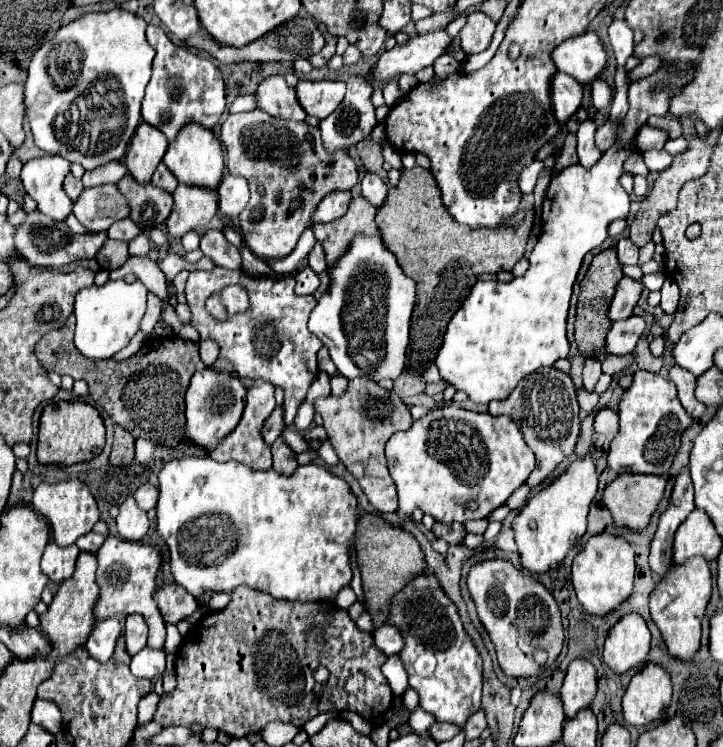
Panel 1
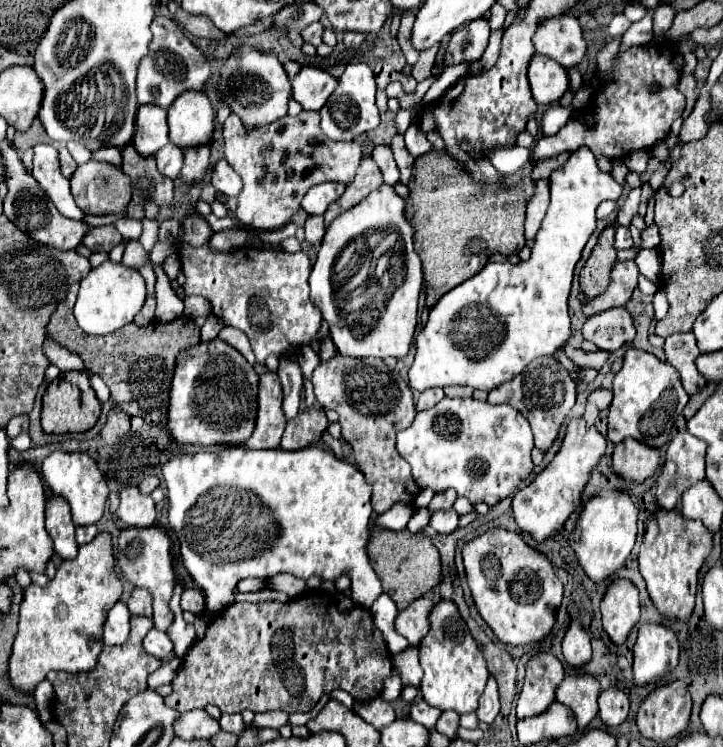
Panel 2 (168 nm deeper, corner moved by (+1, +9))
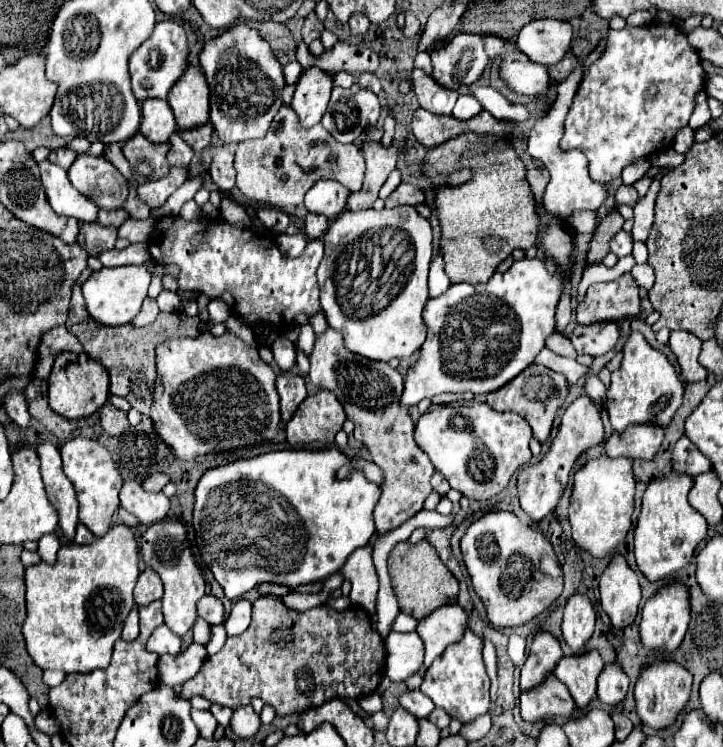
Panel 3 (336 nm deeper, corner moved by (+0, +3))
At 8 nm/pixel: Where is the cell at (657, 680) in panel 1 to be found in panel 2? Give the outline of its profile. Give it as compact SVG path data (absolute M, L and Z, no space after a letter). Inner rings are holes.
M645 623L639 627L633 653L635 683L645 685L649 681L659 681L677 665L679 659L677 633L659 623Z

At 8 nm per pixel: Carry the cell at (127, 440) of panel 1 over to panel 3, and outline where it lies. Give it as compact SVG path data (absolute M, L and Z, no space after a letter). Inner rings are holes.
M106 403L100 409L100 425L102 425L104 433L108 433L112 437L118 437L128 429L128 419L126 419L124 411L120 411L120 409L112 407L110 403Z

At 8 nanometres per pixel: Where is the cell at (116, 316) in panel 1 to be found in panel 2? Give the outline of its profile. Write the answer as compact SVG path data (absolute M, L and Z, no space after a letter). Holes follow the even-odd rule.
M105 261L103 265L89 271L87 277L79 283L75 319L79 327L89 335L109 335L123 325L131 323L133 317L145 303L145 279L137 269L125 267L121 263Z

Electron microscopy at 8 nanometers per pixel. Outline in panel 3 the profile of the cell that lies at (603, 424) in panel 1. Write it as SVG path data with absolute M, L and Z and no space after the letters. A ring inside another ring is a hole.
M588 377L584 391L586 391L586 395L588 395L592 401L596 401L596 403L606 397L606 387L604 387L604 383L602 383L598 377Z

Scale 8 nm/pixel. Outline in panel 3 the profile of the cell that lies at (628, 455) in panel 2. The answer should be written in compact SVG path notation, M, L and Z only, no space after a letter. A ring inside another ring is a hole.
M630 425L626 433L612 433L604 443L608 457L628 457L632 461L652 461L660 451L664 429L648 429L650 425Z

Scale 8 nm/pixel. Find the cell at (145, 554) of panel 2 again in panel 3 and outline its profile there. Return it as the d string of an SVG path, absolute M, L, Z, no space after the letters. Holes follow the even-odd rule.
M160 521L150 525L140 537L140 555L144 559L144 565L156 571L164 583L164 623L170 625L170 629L178 637L184 637L196 619L196 601L204 597L204 577L192 557L184 525L180 521Z

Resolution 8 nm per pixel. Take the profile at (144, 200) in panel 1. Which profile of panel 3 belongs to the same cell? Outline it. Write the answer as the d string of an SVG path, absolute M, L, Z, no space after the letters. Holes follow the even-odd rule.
M140 133L124 143L122 153L130 163L134 185L144 185L168 175L170 167L166 165L166 145L168 143L154 145L146 141Z

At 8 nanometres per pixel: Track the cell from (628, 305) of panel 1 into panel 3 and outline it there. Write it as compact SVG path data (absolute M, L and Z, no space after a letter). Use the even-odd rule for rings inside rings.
M630 273L616 281L594 283L588 287L584 301L578 303L578 323L598 323L634 317L640 311L638 285Z

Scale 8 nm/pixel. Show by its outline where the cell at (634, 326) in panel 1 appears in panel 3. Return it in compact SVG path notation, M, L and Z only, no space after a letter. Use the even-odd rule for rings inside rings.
M616 321L576 325L574 333L570 335L570 341L578 353L588 353L594 357L614 349L618 339L620 339L620 325Z

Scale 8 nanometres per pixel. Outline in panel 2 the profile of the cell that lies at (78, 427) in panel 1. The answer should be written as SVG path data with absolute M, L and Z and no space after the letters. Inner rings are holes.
M67 371L59 373L57 379L53 379L43 395L43 411L41 411L41 425L47 433L77 433L77 431L87 431L91 429L101 413L101 403L95 397L95 391L89 383L89 373L87 371Z

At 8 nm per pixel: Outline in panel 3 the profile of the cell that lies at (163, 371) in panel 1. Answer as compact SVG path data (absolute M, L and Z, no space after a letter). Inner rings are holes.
M76 283L72 289L72 301L70 301L66 329L78 337L86 355L92 361L104 365L104 369L110 375L110 393L124 397L140 415L150 417L150 405L152 405L154 389L156 389L156 347L172 337L196 337L200 333L200 319L188 317L182 311L170 313L170 315L160 313L160 317L152 325L142 327L142 329L138 329L134 325L106 329L106 327L94 323L92 317L88 317L80 285Z

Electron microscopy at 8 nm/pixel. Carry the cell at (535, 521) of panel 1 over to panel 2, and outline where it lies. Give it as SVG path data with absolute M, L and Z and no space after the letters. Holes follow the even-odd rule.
M585 417L571 419L565 429L563 445L553 457L553 461L523 489L513 497L513 515L517 525L527 531L535 541L547 539L551 533L559 531L567 517L581 503L581 491L589 479L589 471L597 465L599 457L605 453L605 437L597 427L589 427Z

